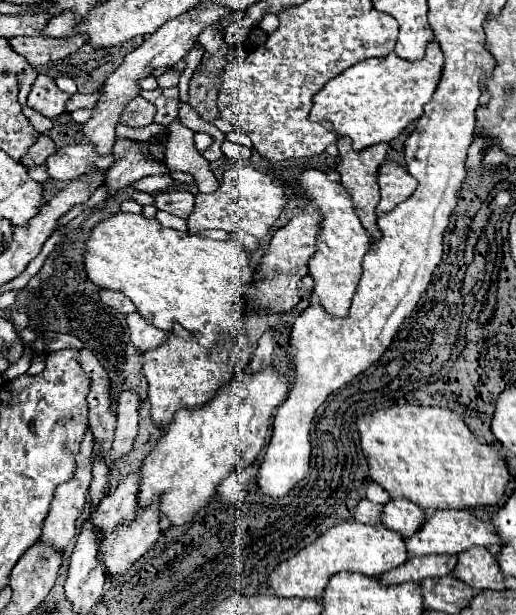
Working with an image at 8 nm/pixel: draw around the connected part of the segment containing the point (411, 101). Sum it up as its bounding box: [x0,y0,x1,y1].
[311,40,443,150]

